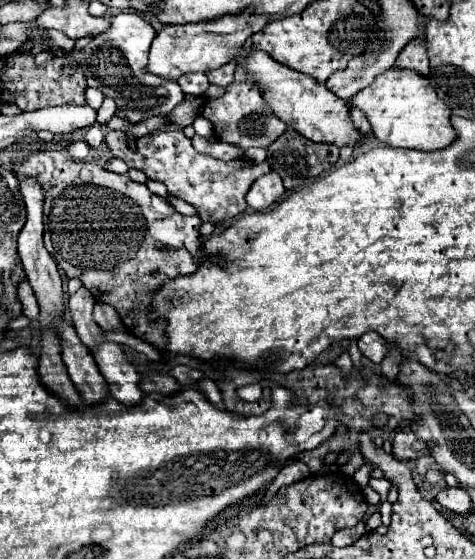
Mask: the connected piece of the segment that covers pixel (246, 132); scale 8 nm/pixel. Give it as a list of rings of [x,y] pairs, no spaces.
[[[239,67],[235,69],[235,79],[227,87],[225,95],[219,99],[207,101],[201,115],[213,123],[215,133],[221,141],[233,143],[241,149],[269,147],[287,129],[287,125],[279,117],[275,117],[267,109],[267,105],[263,105],[263,95],[259,93],[259,89],[255,89],[255,81],[251,81],[251,77],[247,77],[247,73],[243,73],[243,69]]]

